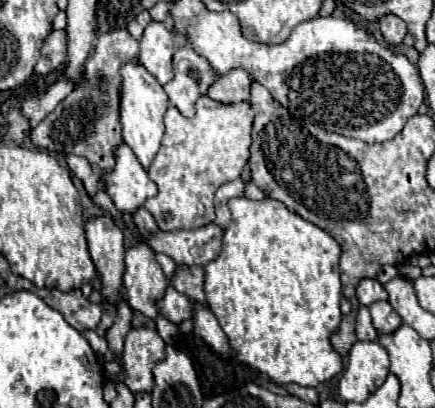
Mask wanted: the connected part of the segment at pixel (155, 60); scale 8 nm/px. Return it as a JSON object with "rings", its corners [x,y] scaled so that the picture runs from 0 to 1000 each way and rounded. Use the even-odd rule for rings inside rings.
{"rings":[[[349,51],[326,96],[322,96],[322,154],[345,174],[368,208],[395,199],[395,135],[400,135],[400,96],[395,76],[377,66],[377,56]]]}

